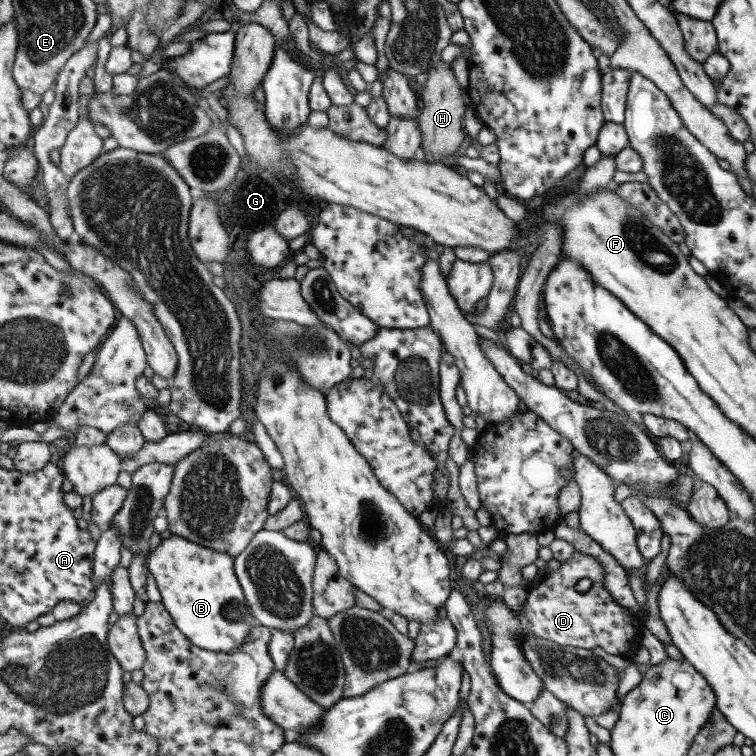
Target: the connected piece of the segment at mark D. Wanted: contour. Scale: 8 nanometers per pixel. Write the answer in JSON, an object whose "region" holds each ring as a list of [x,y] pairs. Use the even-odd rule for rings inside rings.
{"region":[[[577,550],[570,560],[561,564],[558,570],[549,572],[546,580],[533,580],[535,587],[528,589],[521,613],[511,610],[500,598],[493,598],[484,610],[484,622],[492,635],[491,666],[507,695],[523,704],[535,702],[545,688],[543,679],[523,651],[524,641],[528,637],[540,637],[565,647],[589,650],[599,647],[607,654],[629,658],[634,658],[635,652],[643,648],[645,622],[611,595],[606,587],[603,564],[597,558]],[[583,578],[590,579],[592,583],[587,592],[580,593],[575,586]]]}

